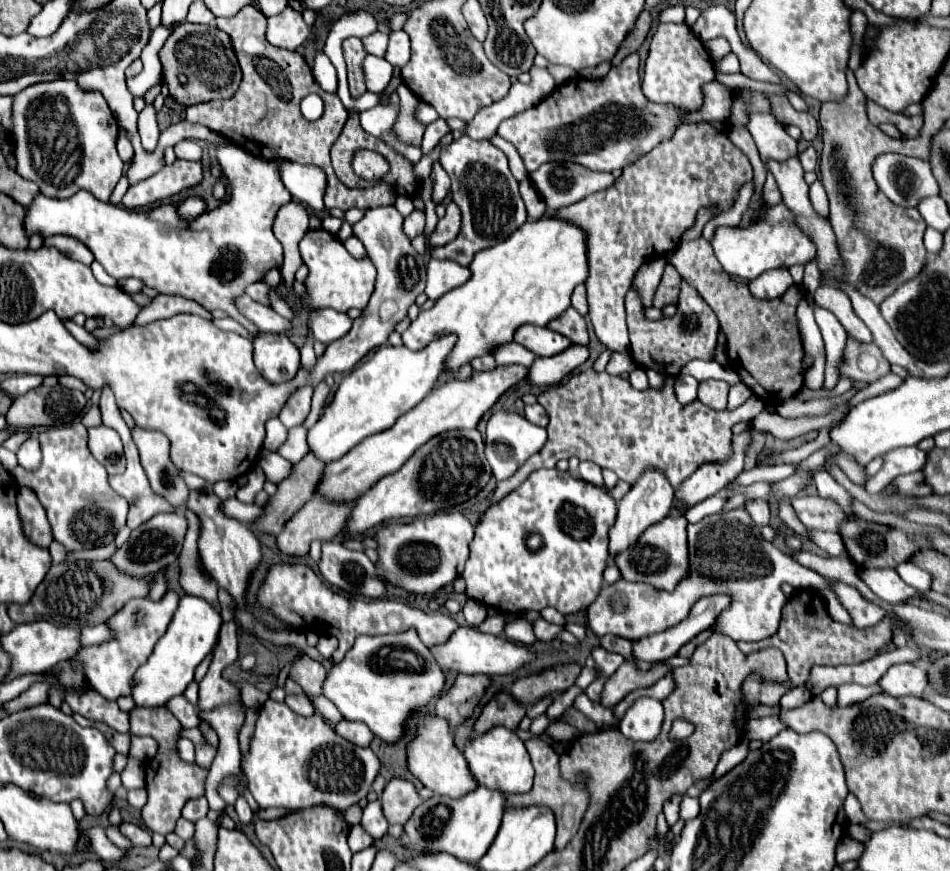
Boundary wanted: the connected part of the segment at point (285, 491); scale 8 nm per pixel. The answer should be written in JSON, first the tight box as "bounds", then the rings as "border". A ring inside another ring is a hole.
{"bounds":[253,453,325,535],"border":[[[307,453],[295,467],[293,473],[279,483],[277,495],[273,495],[265,507],[265,515],[253,525],[257,533],[277,535],[281,527],[315,495],[315,487],[321,483],[325,463],[313,453]]]}

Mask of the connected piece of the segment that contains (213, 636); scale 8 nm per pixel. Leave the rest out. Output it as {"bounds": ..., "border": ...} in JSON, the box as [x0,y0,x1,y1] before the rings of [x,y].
{"bounds":[135,595,221,707],"border":[[[183,595],[167,633],[157,641],[147,663],[141,665],[135,673],[135,703],[139,707],[159,707],[167,703],[167,699],[181,695],[183,689],[193,681],[195,667],[213,651],[221,625],[221,613],[211,603],[195,595]]]}

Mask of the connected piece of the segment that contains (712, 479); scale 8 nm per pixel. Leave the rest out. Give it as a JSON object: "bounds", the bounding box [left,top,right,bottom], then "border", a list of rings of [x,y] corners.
{"bounds":[673,421,753,511],"border":[[[751,421],[749,427],[733,437],[733,455],[727,461],[711,461],[703,463],[689,479],[681,483],[681,487],[675,491],[675,503],[673,509],[679,511],[681,505],[693,507],[701,503],[703,499],[715,495],[719,489],[727,487],[731,479],[735,479],[743,471],[745,463],[745,453],[747,447],[751,445],[753,435],[751,435]]]}

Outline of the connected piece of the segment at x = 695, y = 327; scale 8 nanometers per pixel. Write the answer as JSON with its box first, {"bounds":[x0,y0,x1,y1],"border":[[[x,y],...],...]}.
{"bounds":[625,279,719,377],"border":[[[685,279],[681,281],[679,309],[675,317],[655,321],[646,320],[640,297],[633,287],[627,293],[625,305],[627,305],[627,325],[631,335],[631,355],[641,369],[653,369],[665,377],[677,377],[681,369],[693,359],[713,361],[711,353],[717,347],[719,321],[715,315],[711,319],[711,307]]]}

